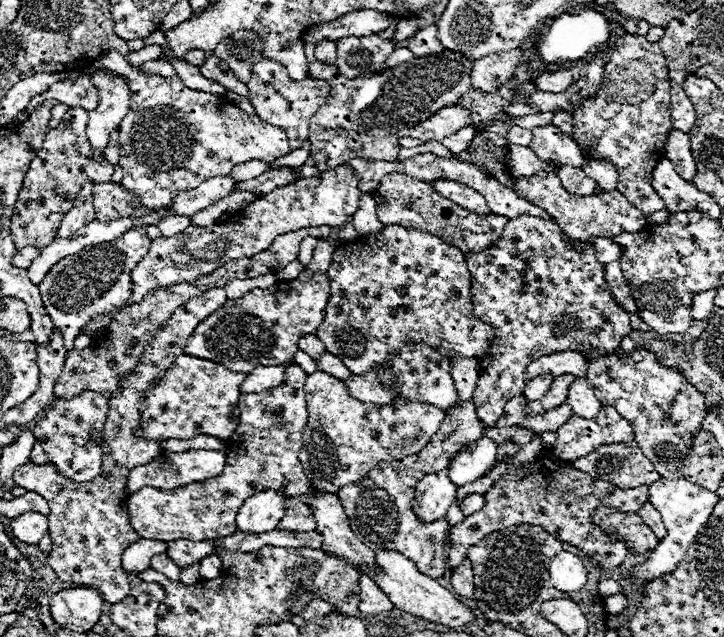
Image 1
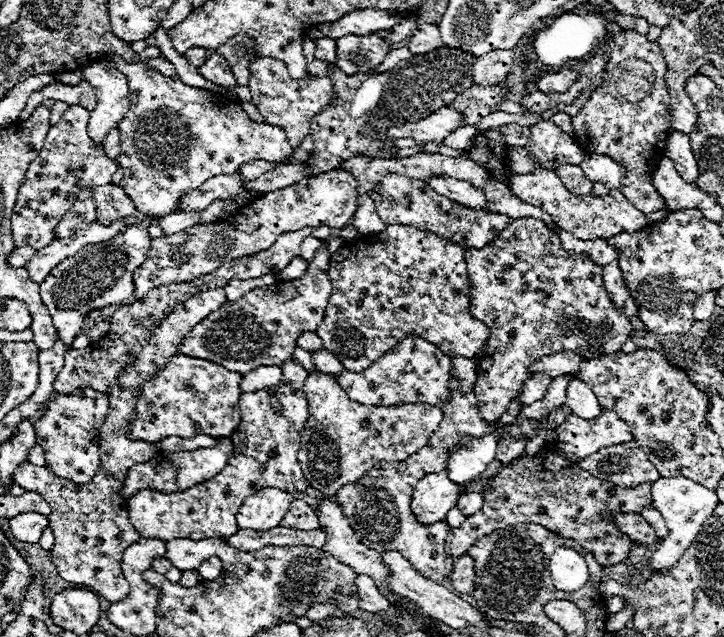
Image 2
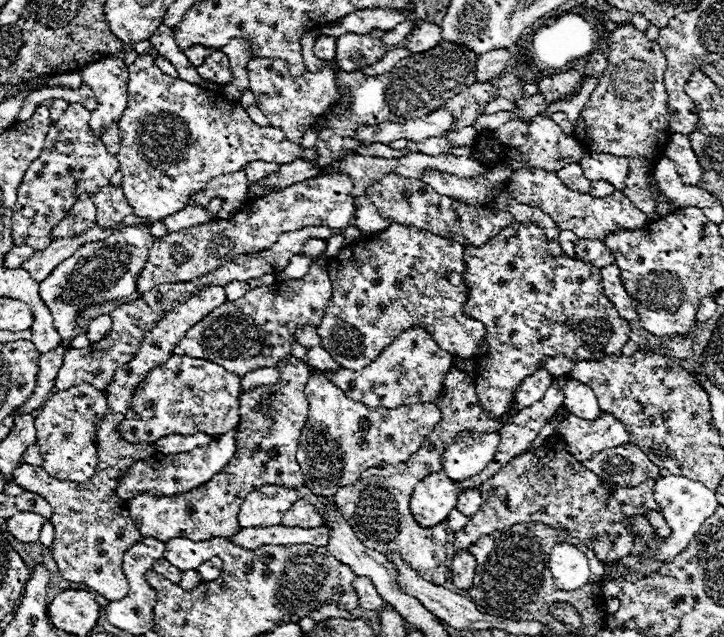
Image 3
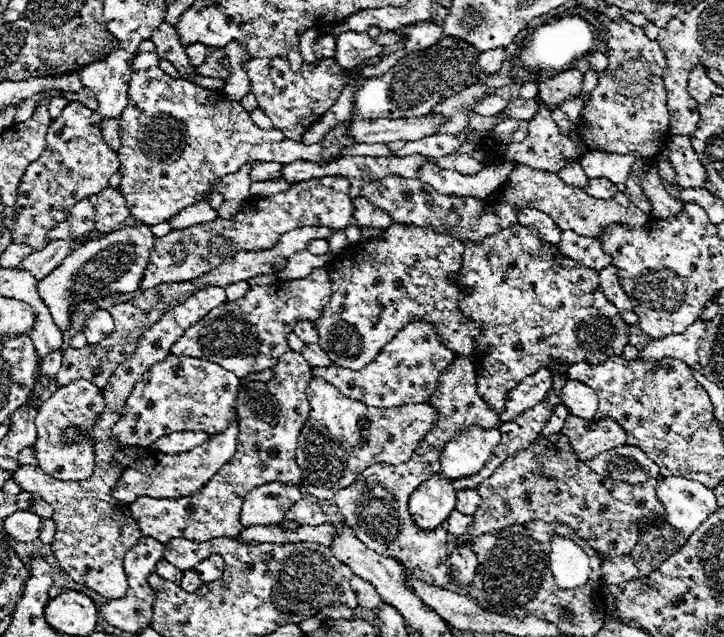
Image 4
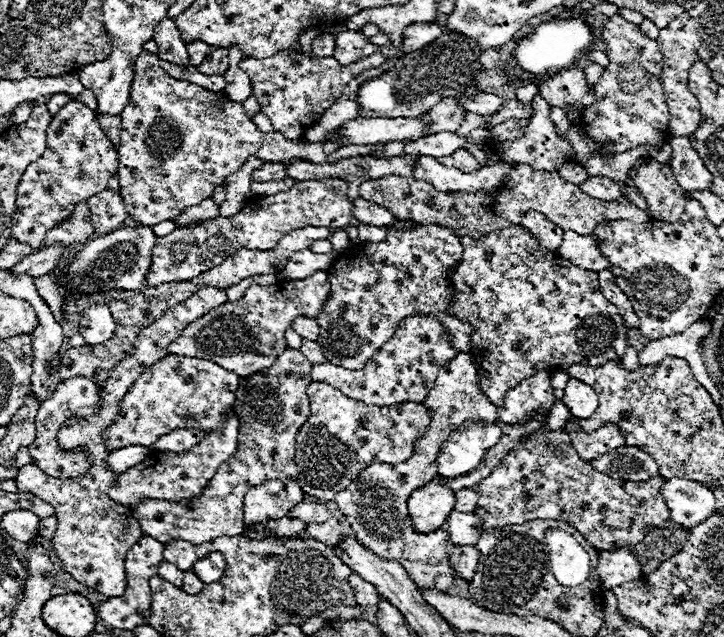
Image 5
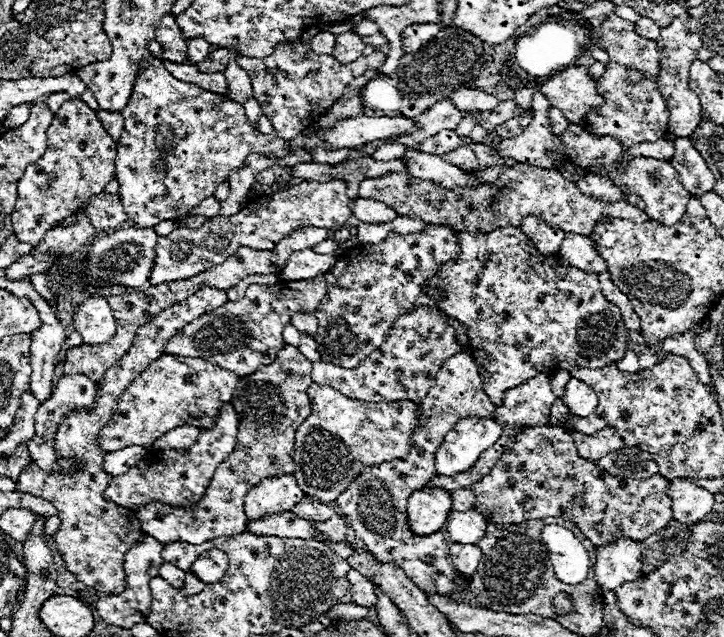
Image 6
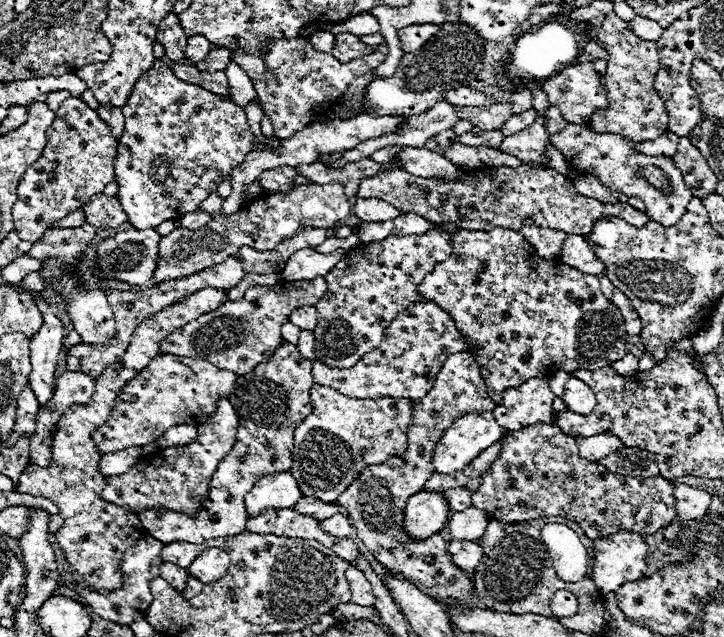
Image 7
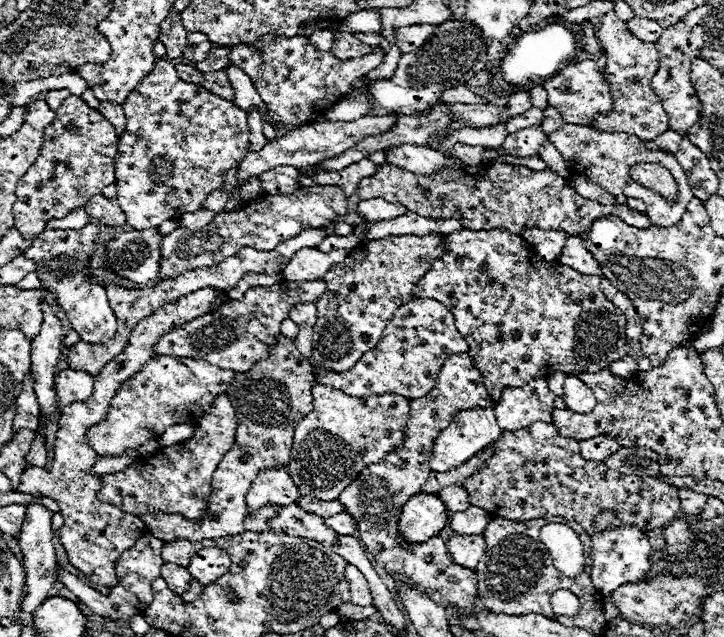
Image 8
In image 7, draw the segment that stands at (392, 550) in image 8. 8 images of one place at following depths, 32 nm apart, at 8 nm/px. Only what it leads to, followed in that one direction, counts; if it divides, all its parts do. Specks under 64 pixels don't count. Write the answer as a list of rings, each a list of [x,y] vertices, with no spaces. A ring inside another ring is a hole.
[[[468,352],[450,356],[438,372],[434,388],[422,400],[414,402],[414,424],[410,426],[410,444],[404,456],[392,456],[384,464],[372,464],[370,468],[364,468],[364,472],[358,474],[350,488],[346,488],[342,496],[338,496],[338,504],[344,508],[342,512],[352,518],[358,540],[364,542],[376,562],[380,562],[388,570],[394,570],[396,574],[402,574],[416,588],[426,592],[426,596],[434,600],[446,600],[446,604],[470,606],[474,592],[474,574],[464,572],[452,562],[446,550],[448,544],[440,534],[422,540],[422,544],[418,544],[418,540],[410,540],[402,530],[402,514],[410,494],[420,492],[434,472],[432,454],[442,432],[466,412],[492,412],[494,408],[496,404],[490,400],[484,388],[484,380],[474,358]],[[398,458],[404,462],[398,462]]]

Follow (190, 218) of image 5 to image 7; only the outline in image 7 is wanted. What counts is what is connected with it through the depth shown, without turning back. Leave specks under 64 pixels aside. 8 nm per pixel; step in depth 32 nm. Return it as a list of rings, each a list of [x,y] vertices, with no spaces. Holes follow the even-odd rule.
[[[214,192],[214,196],[208,196],[208,198],[200,204],[198,210],[202,210],[202,212],[210,212],[210,214],[220,214],[220,210],[222,210],[222,202],[224,202],[224,198],[220,198],[218,192]]]

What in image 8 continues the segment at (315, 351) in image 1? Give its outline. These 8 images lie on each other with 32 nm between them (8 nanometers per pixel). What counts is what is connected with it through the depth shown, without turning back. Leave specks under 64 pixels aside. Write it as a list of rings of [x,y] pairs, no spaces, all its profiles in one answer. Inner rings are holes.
[[[296,304],[290,312],[288,312],[290,320],[296,324],[316,324],[316,304]]]

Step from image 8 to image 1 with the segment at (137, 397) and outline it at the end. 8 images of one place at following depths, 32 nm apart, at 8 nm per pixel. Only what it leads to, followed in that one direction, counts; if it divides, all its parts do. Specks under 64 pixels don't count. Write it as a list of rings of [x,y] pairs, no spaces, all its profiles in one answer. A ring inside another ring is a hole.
[[[186,354],[174,358],[174,364],[170,364],[164,376],[152,388],[148,388],[146,396],[142,398],[142,420],[134,434],[148,440],[188,440],[198,434],[208,434],[220,440],[230,438],[240,422],[238,398],[240,384],[244,378],[244,374],[232,372],[212,360],[194,358]]]

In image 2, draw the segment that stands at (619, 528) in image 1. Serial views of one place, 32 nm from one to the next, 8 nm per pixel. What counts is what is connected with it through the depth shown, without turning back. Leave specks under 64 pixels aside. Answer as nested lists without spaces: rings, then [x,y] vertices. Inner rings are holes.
[[[622,514],[616,516],[614,520],[624,534],[628,534],[632,538],[632,542],[636,544],[654,544],[656,542],[656,534],[654,528],[640,516],[640,514]]]

